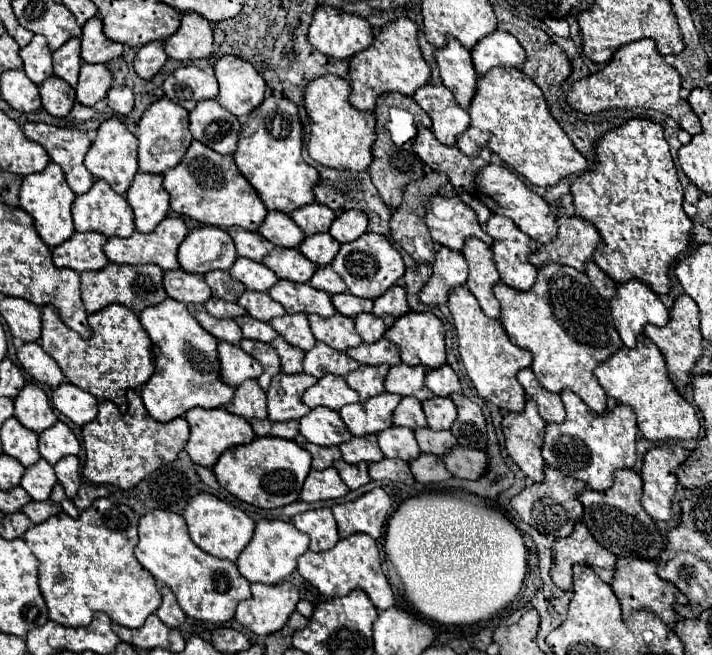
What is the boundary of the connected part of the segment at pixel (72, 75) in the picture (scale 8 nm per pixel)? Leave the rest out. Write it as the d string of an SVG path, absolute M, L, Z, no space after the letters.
M71 38L67 44L63 44L59 50L53 52L55 74L61 76L71 86L77 86L79 68L83 64L79 48L81 48L81 40L79 38Z

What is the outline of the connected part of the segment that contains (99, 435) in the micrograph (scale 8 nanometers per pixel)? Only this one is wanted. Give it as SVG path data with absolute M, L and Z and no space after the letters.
M129 390L127 400L127 414L121 414L121 410L113 402L103 400L99 404L97 418L83 426L83 444L87 454L83 474L93 484L113 484L119 488L131 488L163 464L173 462L189 440L189 422L185 418L175 418L171 422L153 420L147 414L137 390Z

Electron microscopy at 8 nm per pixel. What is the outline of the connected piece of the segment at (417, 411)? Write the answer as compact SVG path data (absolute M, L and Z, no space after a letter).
M405 396L399 402L399 406L395 408L395 412L393 412L393 424L395 426L407 426L411 430L427 426L421 402L417 398L413 398L413 396Z

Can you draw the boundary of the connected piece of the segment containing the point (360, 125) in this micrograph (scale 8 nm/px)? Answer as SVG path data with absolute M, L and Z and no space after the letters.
M321 76L307 86L305 108L311 118L311 138L307 150L311 158L333 170L365 172L373 162L373 142L375 136L375 116L371 112L355 110L349 104L351 86L347 80L337 76Z

